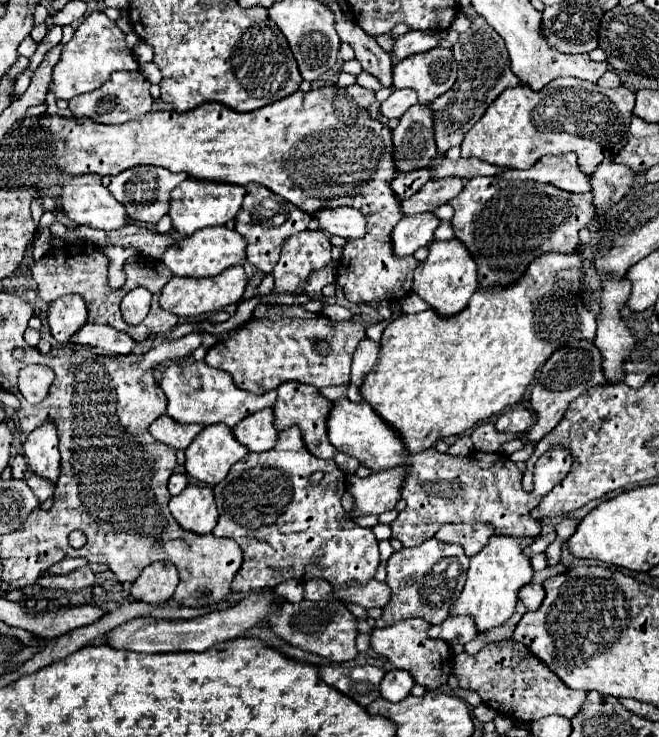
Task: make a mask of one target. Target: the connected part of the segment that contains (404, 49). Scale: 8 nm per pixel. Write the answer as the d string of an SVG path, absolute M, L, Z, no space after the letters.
M409 31L401 37L393 37L393 57L405 59L415 53L423 53L427 49L437 47L437 35L431 31Z

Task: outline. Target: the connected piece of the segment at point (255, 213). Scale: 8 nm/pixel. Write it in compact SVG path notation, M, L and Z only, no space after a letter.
M261 191L247 193L247 197L243 201L243 207L239 209L239 213L235 217L235 229L245 239L247 261L269 275L271 269L275 267L275 261L279 261L283 241L287 237L291 237L293 233L307 229L307 223L309 223L311 217L305 211L291 205L289 201L283 201L283 197L279 197L279 195L271 193L271 191L263 199L259 197L259 193Z

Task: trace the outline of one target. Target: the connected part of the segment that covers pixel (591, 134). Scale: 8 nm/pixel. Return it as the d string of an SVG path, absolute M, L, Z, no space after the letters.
M561 77L547 83L541 91L533 91L527 85L505 89L495 103L489 105L489 109L483 113L483 117L473 125L473 129L467 131L461 143L461 157L477 157L481 161L503 165L509 169L529 169L535 165L543 155L559 155L559 153L577 153L581 169L591 175L595 171L595 165L603 161L607 153L617 155L623 147L623 141L627 139L627 125L633 115L635 105L635 93L629 91L625 85L619 85L615 89L601 89L597 83L587 83L573 77Z

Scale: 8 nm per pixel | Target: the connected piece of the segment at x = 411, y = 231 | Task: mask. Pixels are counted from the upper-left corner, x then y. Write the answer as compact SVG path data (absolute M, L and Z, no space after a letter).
M417 213L417 215L405 215L399 225L395 225L393 233L393 249L397 257L413 255L415 249L429 245L433 241L433 233L439 225L439 219L435 213Z

